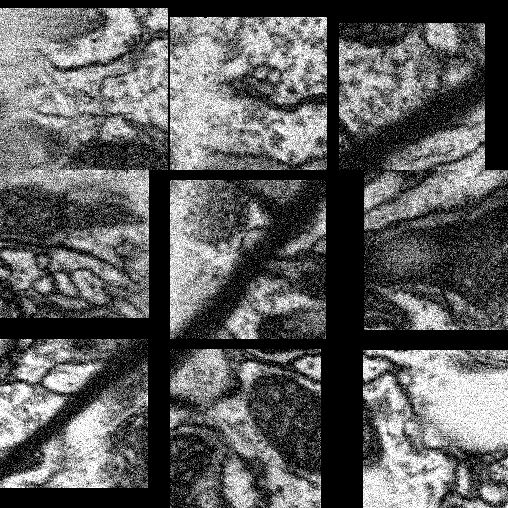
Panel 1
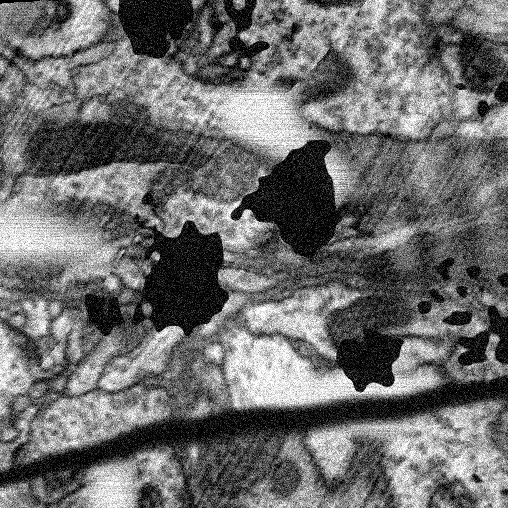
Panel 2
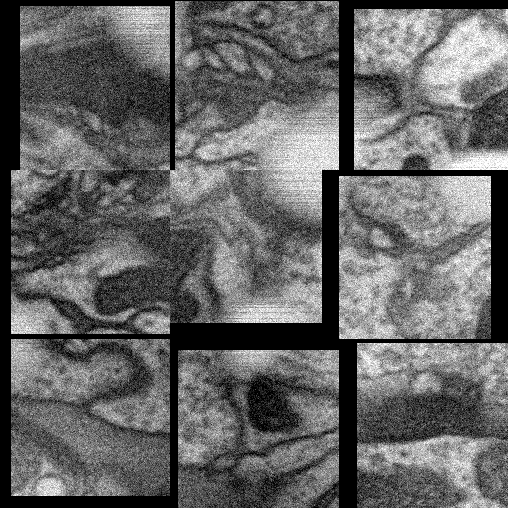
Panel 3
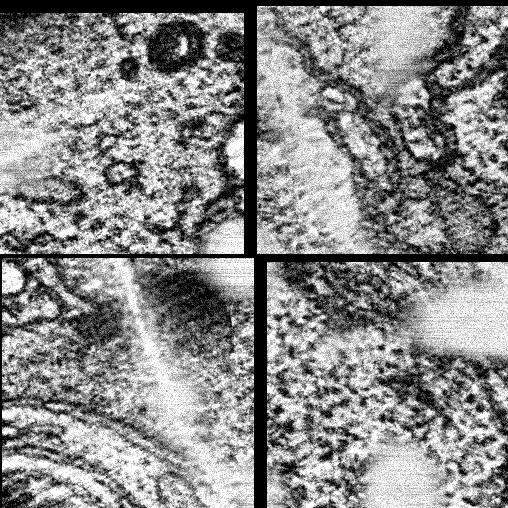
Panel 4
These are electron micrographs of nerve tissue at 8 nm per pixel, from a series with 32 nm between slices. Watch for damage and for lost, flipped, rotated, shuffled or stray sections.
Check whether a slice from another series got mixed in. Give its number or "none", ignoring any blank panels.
4

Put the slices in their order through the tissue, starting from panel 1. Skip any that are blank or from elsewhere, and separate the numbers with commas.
1, 3, 2

